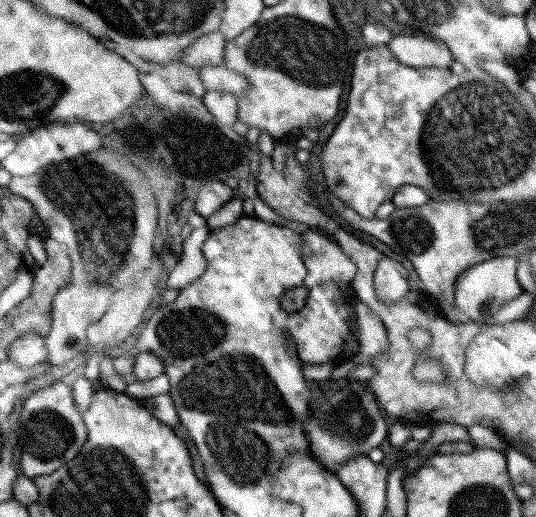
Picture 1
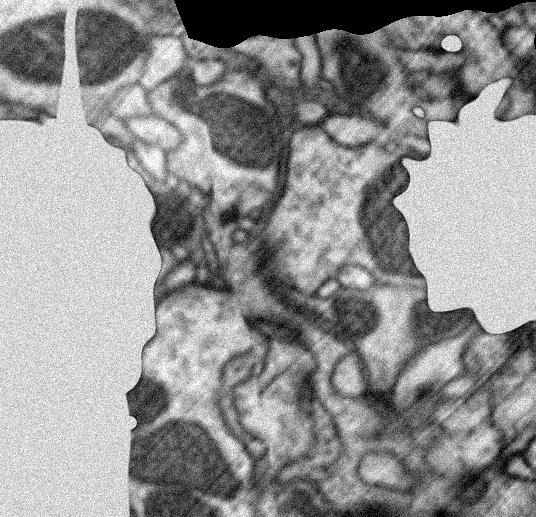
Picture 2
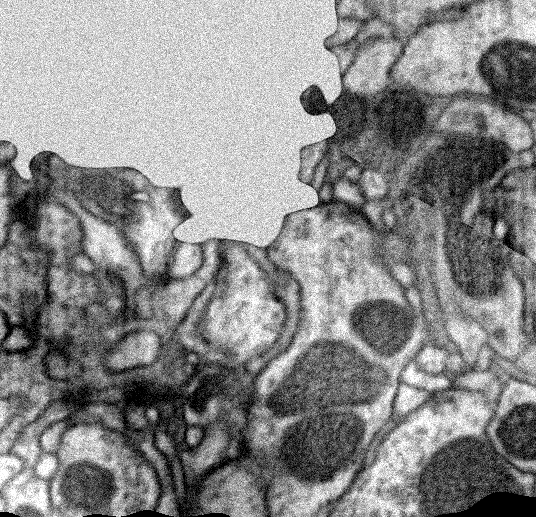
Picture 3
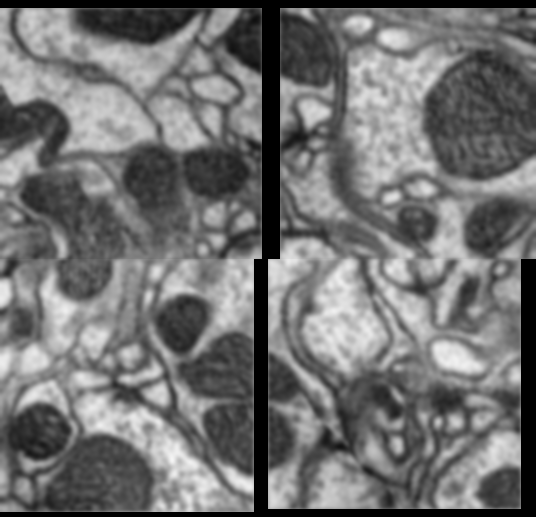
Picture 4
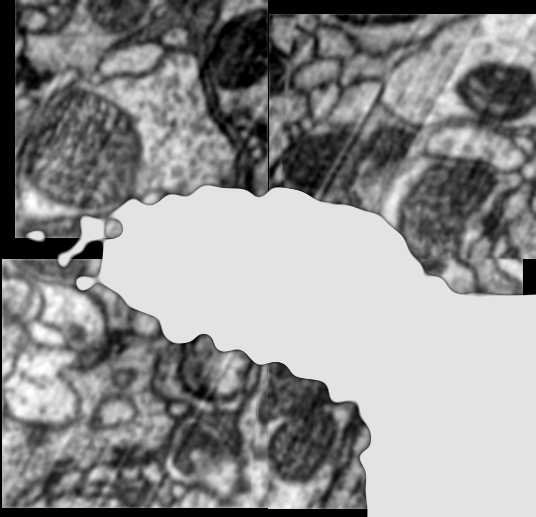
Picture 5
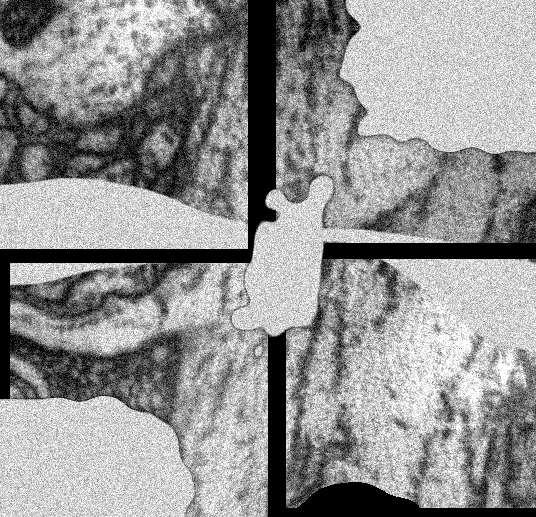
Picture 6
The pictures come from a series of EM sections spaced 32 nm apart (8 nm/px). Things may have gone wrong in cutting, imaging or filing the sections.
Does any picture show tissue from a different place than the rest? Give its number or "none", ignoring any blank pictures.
6

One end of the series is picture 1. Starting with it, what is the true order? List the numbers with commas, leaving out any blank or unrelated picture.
1, 5, 2, 3, 4

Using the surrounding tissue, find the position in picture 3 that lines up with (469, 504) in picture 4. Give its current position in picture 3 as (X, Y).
(124, 498)

